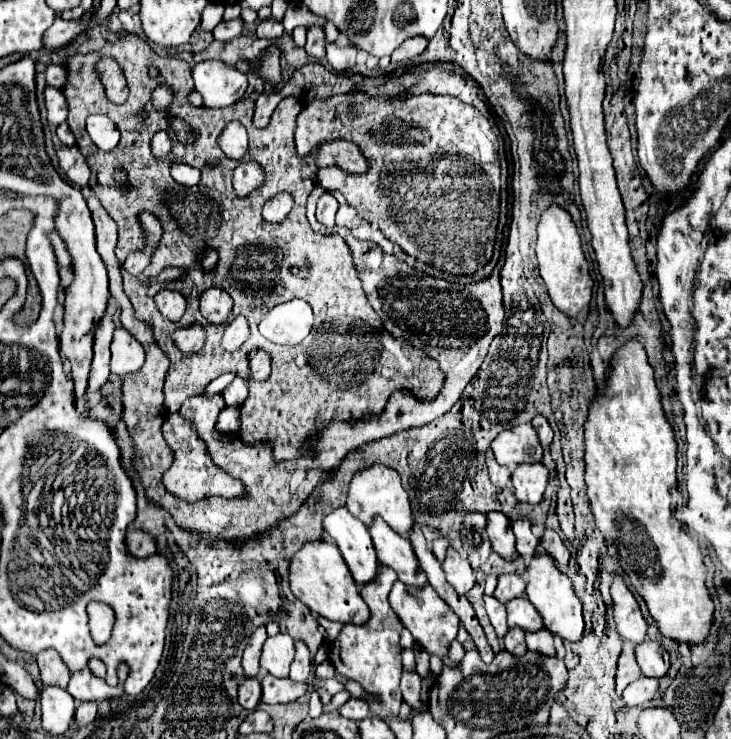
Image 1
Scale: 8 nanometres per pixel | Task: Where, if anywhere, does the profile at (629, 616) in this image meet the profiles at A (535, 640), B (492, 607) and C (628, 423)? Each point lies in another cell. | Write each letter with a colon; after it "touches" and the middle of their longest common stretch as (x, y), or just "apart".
A: apart
B: apart
C: touches (629, 585)

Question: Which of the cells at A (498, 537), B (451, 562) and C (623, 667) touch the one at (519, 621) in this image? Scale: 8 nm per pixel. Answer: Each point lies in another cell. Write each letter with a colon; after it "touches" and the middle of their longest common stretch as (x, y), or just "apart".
A: apart
B: apart
C: apart

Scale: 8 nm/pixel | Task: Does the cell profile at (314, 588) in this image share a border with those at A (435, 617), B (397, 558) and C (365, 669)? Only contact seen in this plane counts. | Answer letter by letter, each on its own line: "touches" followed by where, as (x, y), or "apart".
A: apart
B: apart
C: touches (366, 605)

